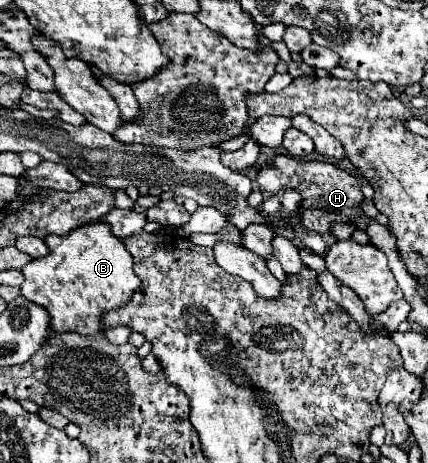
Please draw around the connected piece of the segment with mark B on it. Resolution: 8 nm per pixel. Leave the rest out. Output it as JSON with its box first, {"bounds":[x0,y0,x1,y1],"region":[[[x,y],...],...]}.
{"bounds":[21,220,141,336],"region":[[[97,220],[75,228],[71,236],[47,236],[45,244],[49,254],[33,258],[21,268],[25,276],[21,294],[49,312],[55,334],[79,332],[81,336],[89,336],[99,332],[101,314],[125,304],[141,284],[133,272],[133,256],[125,250],[125,244],[111,234],[107,222]]]}

